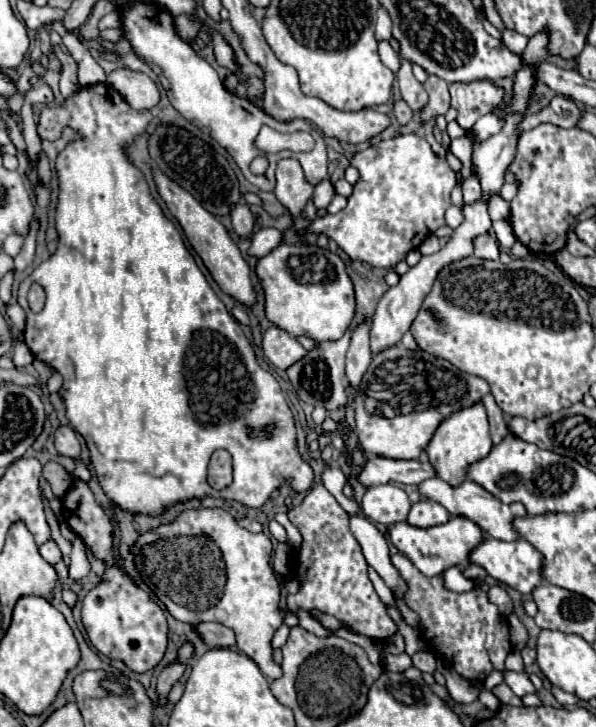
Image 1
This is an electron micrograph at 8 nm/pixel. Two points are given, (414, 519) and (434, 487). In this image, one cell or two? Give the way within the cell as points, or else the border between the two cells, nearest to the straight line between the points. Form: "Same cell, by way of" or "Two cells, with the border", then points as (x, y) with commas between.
Two cells, with the border (423, 498), (441, 504), (452, 517)

